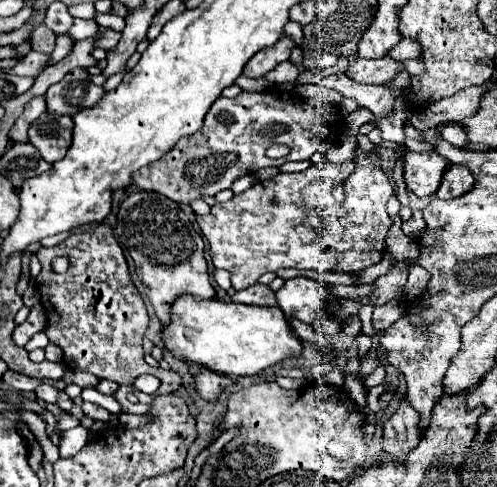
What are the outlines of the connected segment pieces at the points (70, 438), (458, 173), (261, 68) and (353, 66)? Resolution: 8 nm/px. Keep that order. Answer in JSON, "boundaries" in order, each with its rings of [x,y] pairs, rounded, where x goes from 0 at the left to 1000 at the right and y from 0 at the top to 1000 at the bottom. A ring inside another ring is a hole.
{"boundaries":[[[[151,875],[143,883],[131,883],[119,908],[119,936],[123,940],[151,936],[175,912],[175,903],[179,903],[179,879],[171,875]]],[[[911,337],[895,361],[891,361],[891,374],[879,390],[879,407],[920,407],[928,398],[940,398],[956,378],[956,366],[952,357],[936,345],[936,341],[920,341]]],[[[569,74],[557,90],[549,90],[545,99],[533,99],[525,107],[517,107],[497,131],[489,152],[501,160],[525,160],[537,148],[545,148],[557,131],[573,127],[581,119],[581,107],[590,99],[590,86],[581,74]]],[[[718,119],[714,127],[702,123],[690,152],[730,172],[779,172],[799,156],[803,140],[807,140],[807,127],[791,119],[763,119],[763,123]]]]}

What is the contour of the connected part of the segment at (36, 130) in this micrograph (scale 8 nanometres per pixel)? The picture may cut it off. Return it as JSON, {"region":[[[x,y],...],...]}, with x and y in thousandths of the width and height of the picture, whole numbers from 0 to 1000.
{"region":[[[87,234],[58,263],[58,292],[82,312],[87,329],[107,337],[123,329],[139,300],[147,275],[147,242]]]}

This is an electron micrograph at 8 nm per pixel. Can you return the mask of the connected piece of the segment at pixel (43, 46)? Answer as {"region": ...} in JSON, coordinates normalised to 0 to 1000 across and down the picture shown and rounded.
{"region":[[[82,49],[78,57],[70,57],[70,66],[62,74],[62,99],[74,107],[87,107],[87,111],[103,111],[113,82],[113,70]]]}

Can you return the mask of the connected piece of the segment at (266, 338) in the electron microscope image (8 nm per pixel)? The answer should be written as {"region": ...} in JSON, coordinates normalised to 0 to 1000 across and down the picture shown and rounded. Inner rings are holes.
{"region":[[[356,612],[344,628],[344,657],[324,674],[320,690],[352,735],[457,772],[517,772],[525,760],[606,727],[606,702],[586,686],[586,669],[561,632],[497,628],[437,612]]]}

